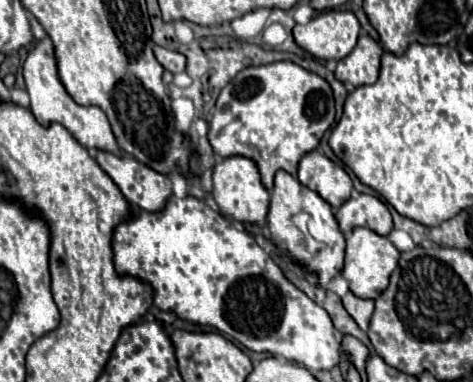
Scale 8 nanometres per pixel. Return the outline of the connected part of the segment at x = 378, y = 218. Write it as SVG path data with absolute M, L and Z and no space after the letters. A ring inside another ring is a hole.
M358 195L356 199L348 199L336 213L336 221L342 233L350 233L354 227L366 227L378 235L388 235L392 231L392 217L388 207L374 195Z

